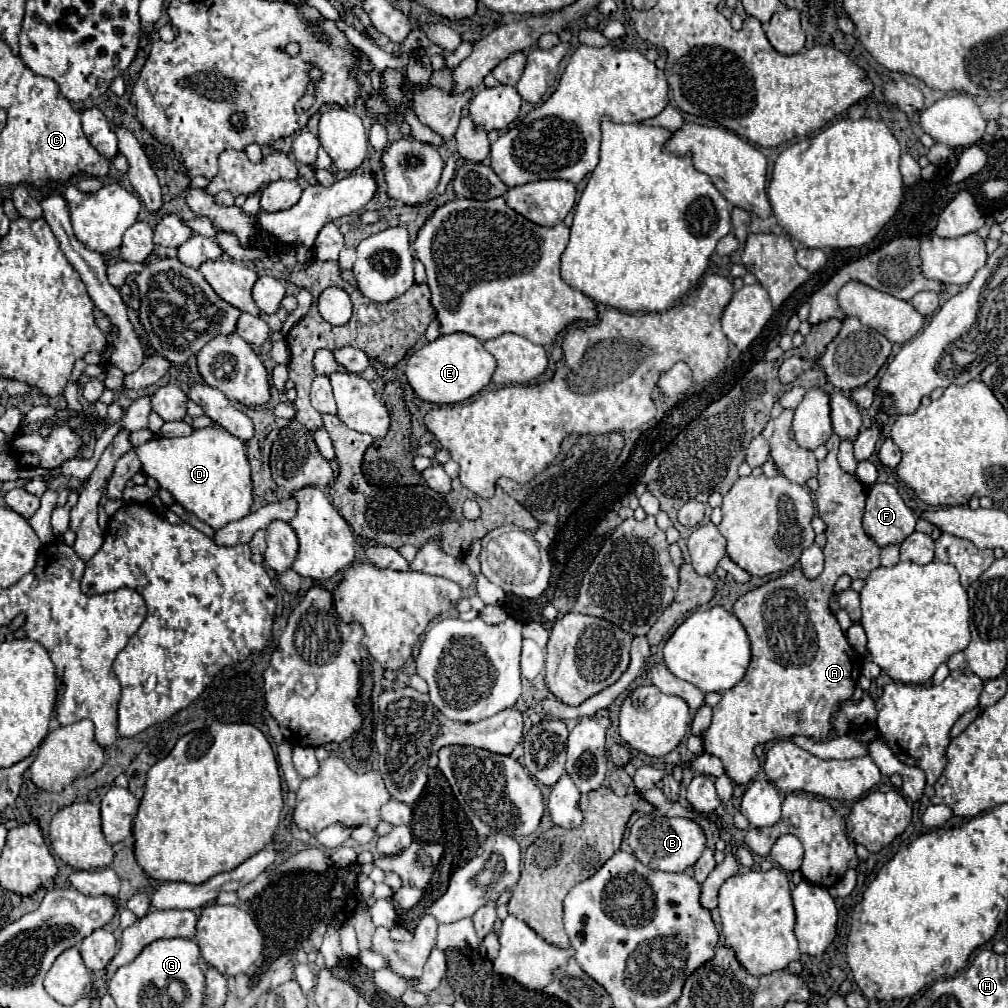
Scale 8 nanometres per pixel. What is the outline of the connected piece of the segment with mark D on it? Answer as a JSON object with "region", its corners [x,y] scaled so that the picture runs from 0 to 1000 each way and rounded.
{"region":[[[218,422],[192,426],[187,434],[151,434],[133,445],[141,459],[141,469],[153,473],[161,485],[167,485],[175,499],[192,509],[212,527],[228,517],[248,509],[250,475],[244,441]]]}

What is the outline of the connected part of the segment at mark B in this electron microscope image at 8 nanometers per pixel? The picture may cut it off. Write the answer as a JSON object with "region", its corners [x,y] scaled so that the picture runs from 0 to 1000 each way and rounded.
{"region":[[[639,809],[635,811],[627,820],[625,820],[625,828],[623,828],[623,836],[631,848],[631,852],[645,860],[645,862],[653,862],[653,864],[667,864],[667,866],[675,866],[685,862],[696,848],[698,844],[698,824],[690,814],[685,813],[677,813],[677,811],[645,811]]]}

